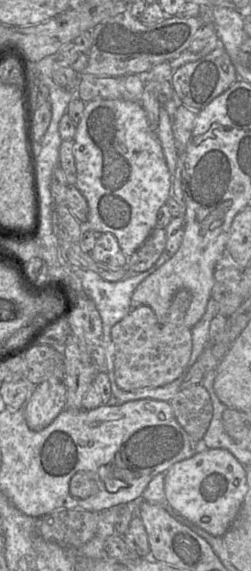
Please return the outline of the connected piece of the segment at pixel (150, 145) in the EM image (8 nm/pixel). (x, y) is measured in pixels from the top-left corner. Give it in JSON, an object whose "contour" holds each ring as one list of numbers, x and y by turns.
{"contour":[[104,98,87,102,73,138,73,154,77,173,75,186,88,204,86,226,95,232,112,234,125,256,131,256,156,227,158,210,170,197,170,172,162,146,141,104]]}

